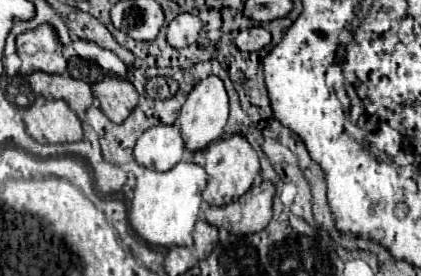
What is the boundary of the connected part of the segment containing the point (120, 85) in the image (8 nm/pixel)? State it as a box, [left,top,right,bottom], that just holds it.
[93,78,137,124]

